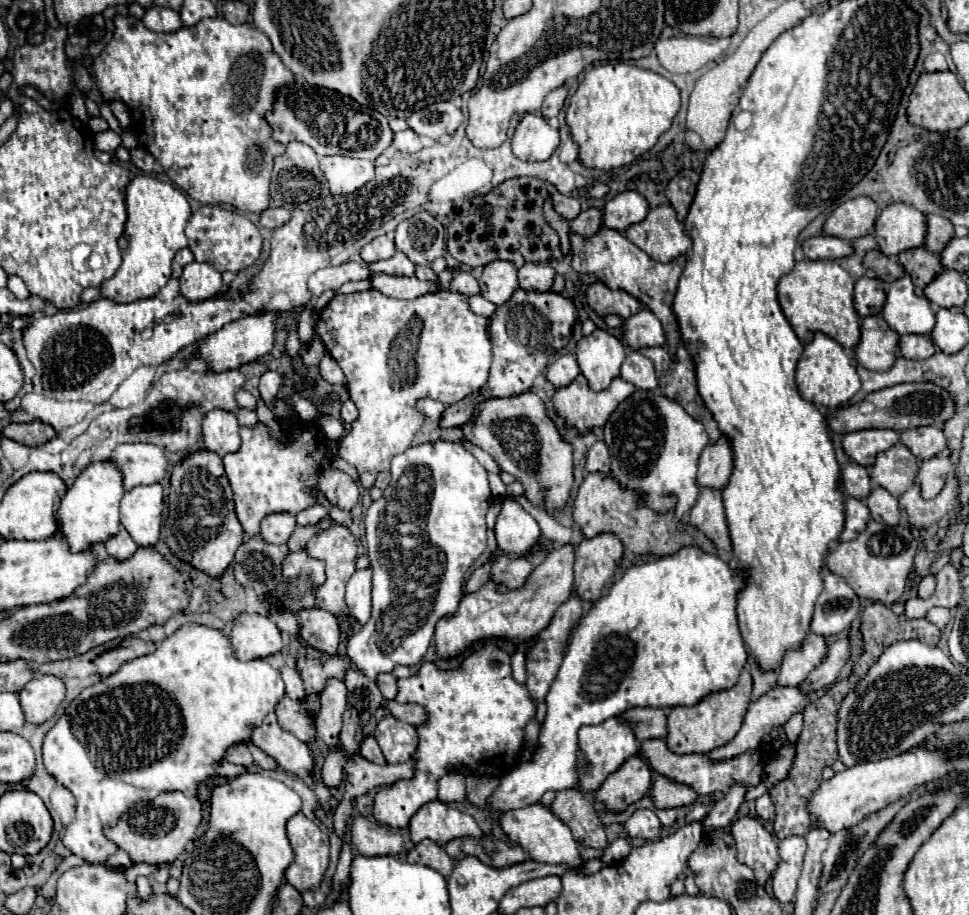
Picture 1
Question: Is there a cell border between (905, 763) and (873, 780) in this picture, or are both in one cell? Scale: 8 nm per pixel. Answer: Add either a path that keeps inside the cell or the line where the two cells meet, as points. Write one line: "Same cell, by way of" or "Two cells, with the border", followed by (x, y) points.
Same cell, by way of (888, 768)

